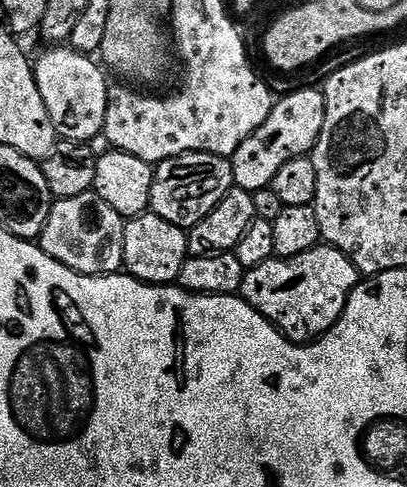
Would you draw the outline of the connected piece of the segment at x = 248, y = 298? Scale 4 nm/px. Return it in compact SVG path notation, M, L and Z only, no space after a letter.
M320 244L294 257L274 256L272 261L245 270L240 298L259 311L288 341L312 343L343 315L349 293L357 286L356 267L343 251Z

